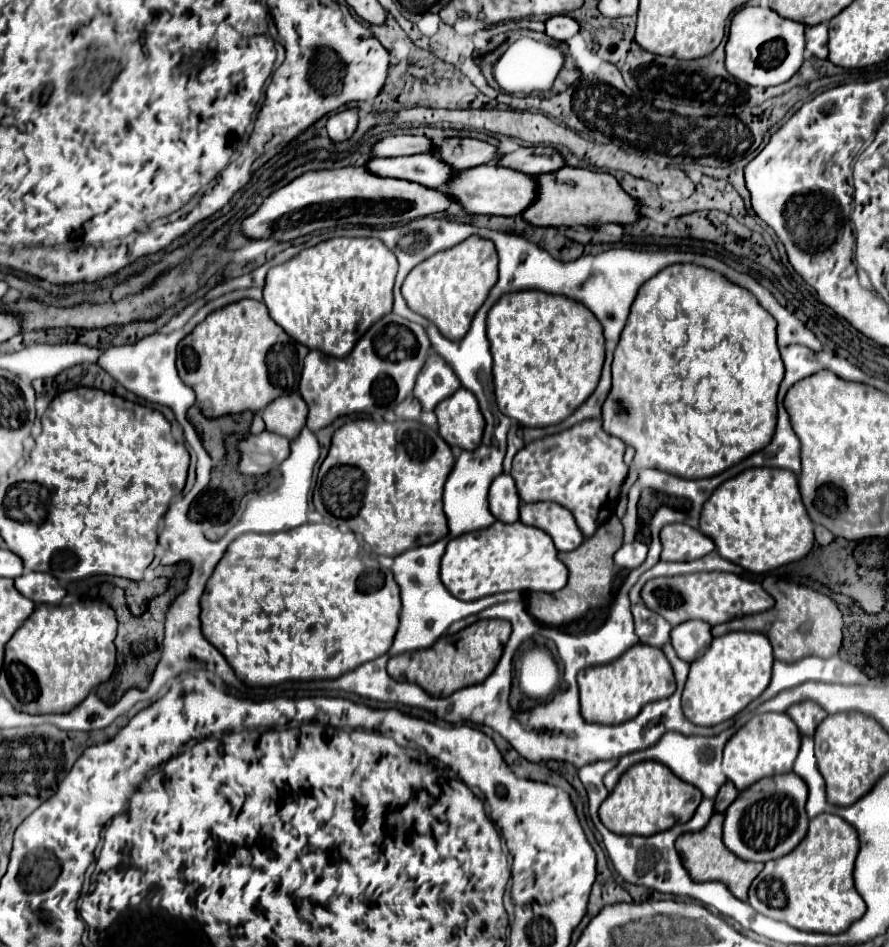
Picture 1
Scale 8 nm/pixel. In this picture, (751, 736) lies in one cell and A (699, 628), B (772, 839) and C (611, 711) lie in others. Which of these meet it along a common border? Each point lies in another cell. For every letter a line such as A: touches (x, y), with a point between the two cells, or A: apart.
A: apart
B: touches (764, 777)
C: apart

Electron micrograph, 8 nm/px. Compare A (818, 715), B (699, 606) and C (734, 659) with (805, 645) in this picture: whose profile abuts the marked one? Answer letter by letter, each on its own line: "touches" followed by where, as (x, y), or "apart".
A: apart
B: touches (754, 613)
C: touches (752, 631)

